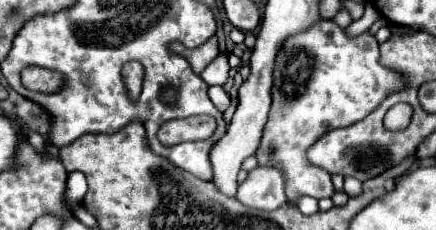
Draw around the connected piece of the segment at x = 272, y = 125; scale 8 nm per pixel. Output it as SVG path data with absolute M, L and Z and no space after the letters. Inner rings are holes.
M319 20L317 24L313 24L313 28L289 36L289 40L285 40L285 44L281 46L281 52L277 52L277 60L273 68L273 88L271 88L273 102L269 110L269 120L263 128L261 144L255 152L259 166L273 166L283 172L285 194L289 204L297 204L301 196L311 196L317 200L331 198L335 192L331 184L331 176L323 168L309 164L307 148L311 148L321 136L325 136L325 132L361 122L369 112L379 108L379 104L389 94L399 92L405 86L407 86L405 76L379 64L379 42L371 32L349 36L345 28L337 26L333 20Z

